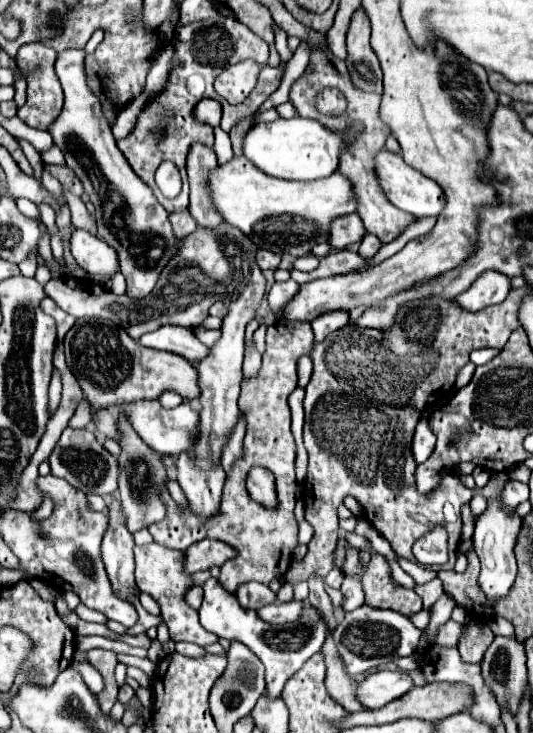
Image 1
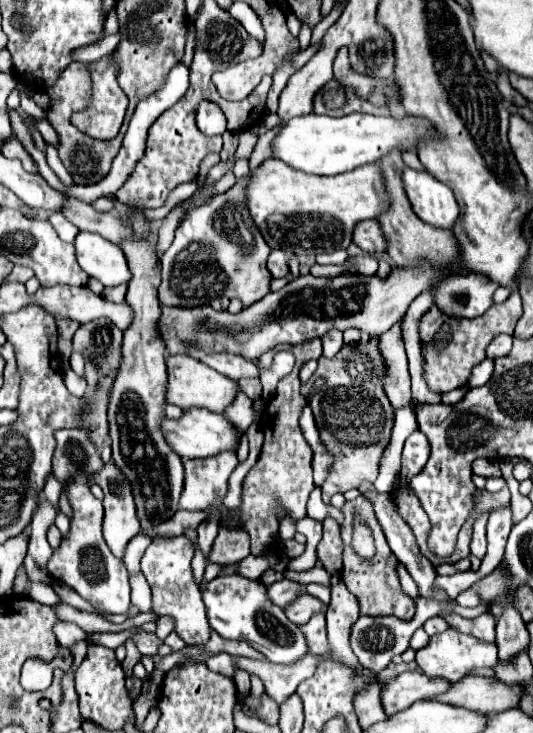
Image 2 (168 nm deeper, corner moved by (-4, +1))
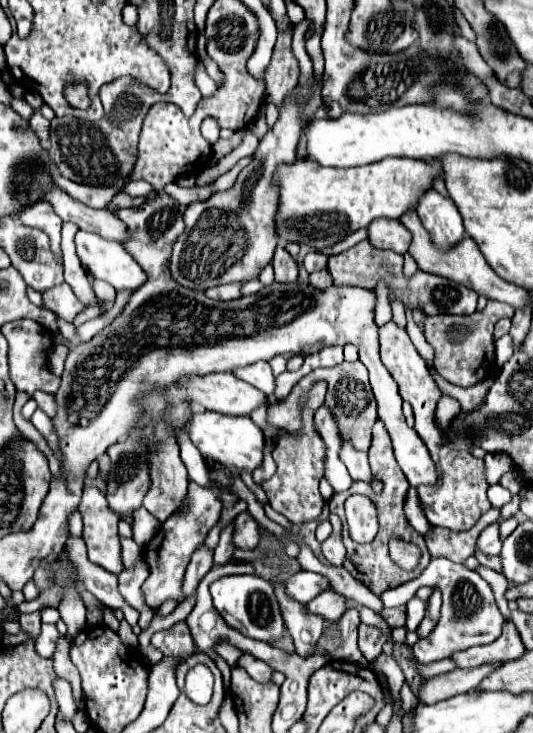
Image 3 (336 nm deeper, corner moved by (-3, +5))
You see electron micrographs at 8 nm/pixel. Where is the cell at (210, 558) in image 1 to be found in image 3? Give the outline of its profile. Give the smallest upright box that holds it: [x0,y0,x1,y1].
[233,512,261,550]

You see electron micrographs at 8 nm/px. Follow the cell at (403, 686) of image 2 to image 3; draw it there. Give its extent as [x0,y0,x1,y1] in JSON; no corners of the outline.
[419,664,501,704]

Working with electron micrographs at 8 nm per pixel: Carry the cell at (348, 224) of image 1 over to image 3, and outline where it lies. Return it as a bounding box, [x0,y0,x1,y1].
[369,218,411,254]

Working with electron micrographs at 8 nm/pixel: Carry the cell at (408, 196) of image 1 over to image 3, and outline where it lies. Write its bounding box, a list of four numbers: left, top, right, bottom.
[417,190,465,250]

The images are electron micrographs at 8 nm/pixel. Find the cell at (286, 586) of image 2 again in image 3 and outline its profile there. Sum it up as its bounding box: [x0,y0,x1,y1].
[285,572,329,604]

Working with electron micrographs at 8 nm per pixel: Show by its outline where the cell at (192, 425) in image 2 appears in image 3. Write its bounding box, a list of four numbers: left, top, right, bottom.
[189,410,265,476]

